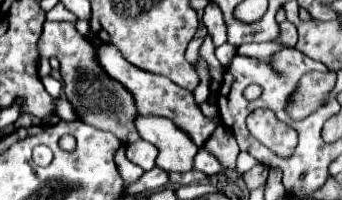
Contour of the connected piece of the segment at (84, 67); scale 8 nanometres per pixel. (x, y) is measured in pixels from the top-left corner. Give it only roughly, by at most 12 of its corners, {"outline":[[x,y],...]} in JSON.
{"outline":[[47,20],[39,52],[61,62],[81,122],[139,140],[133,94],[71,22]]}

